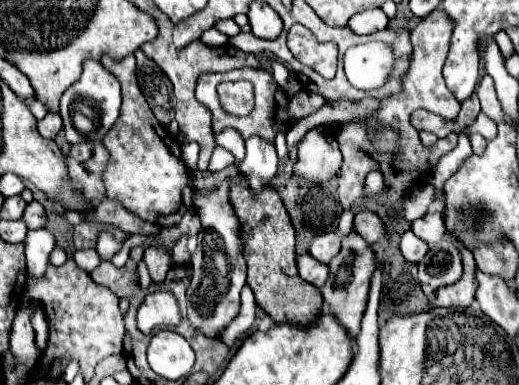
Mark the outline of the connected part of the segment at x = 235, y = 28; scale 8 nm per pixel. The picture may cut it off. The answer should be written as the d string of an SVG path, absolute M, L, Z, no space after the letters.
M219 19L215 23L215 29L221 31L221 33L225 33L225 35L229 35L229 37L233 37L233 35L239 33L239 25L235 23L235 19Z

